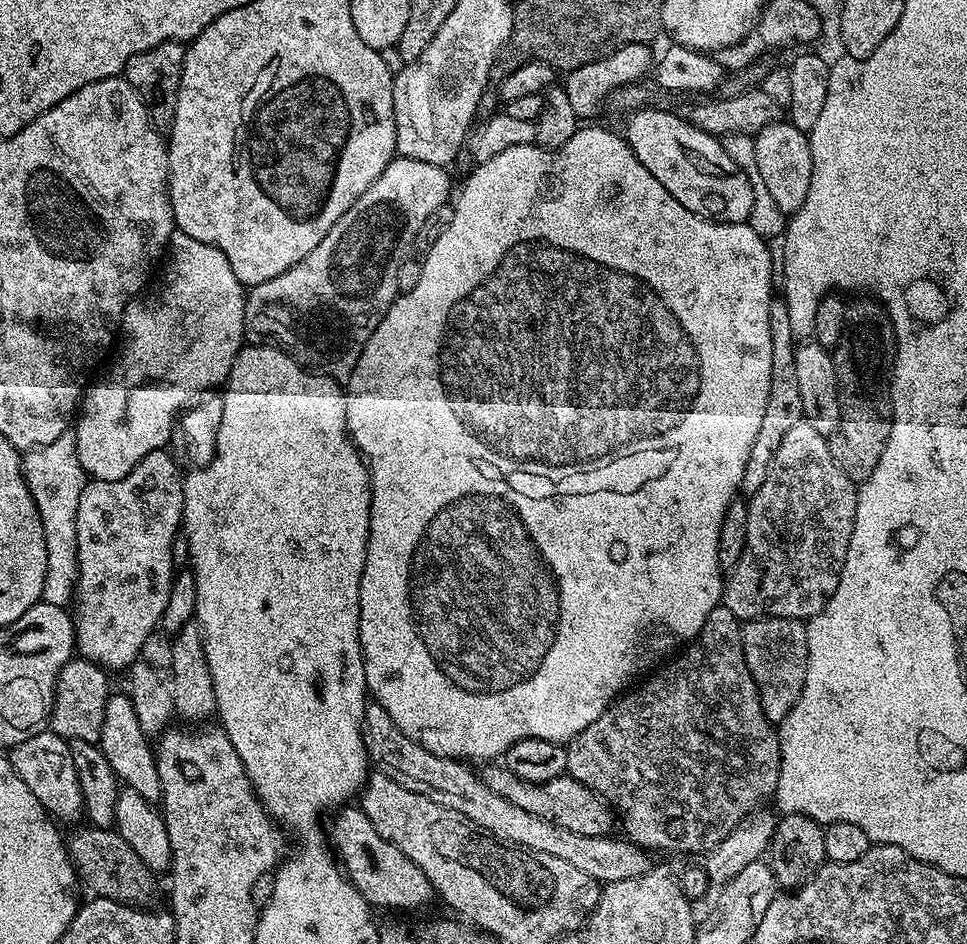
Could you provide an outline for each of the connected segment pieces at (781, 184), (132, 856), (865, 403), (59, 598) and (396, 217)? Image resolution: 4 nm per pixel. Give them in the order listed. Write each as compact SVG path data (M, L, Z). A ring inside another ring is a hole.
M777 122L756 133L753 148L758 172L770 190L775 205L786 214L794 214L802 202L806 202L806 194L812 185L812 146L809 137L790 122Z
M83 827L66 840L68 856L72 860L77 881L83 887L85 884L92 896L105 896L117 900L119 904L151 905L157 877L143 864L133 847L112 828Z
M872 298L857 300L860 301L849 303L846 310L846 322L851 331L837 342L832 352L836 385L840 387L840 428L829 439L828 445L842 474L854 482L863 482L874 474L874 466L878 466L878 458L882 458L882 450L886 450L892 429L892 402L886 387L886 356L884 360L884 332L891 329L892 323L883 303Z
M75 431L58 434L54 442L41 448L29 448L23 453L24 481L36 503L38 514L46 534L48 569L44 583L43 603L67 605L73 599L76 587L76 563L78 562L78 534L76 515L78 498L86 483L86 473L78 462L78 442Z
M397 155L388 163L386 170L382 170L382 174L378 174L378 178L365 190L362 198L358 198L358 202L354 202L354 206L350 206L350 210L346 210L346 214L342 214L342 218L338 218L338 222L330 230L330 234L326 234L326 238L322 238L322 242L318 242L318 246L314 246L314 250L310 250L310 254L306 254L306 258L302 258L302 262L290 266L290 270L278 274L278 278L270 278L270 282L253 284L247 289L244 301L245 333L253 341L268 341L285 350L291 350L298 357L300 363L309 369L319 370L323 375L330 376L337 382L347 382L352 377L354 366L358 366L358 358L362 354L370 334L374 334L378 322L382 322L386 310L390 310L390 306L396 301L396 297L400 292L398 266L404 260L404 253L408 243L412 241L414 234L418 234L418 230L422 230L422 222L426 222L426 218L430 218L430 214L434 214L434 210L438 210L438 206L449 203L450 196L448 197L448 191L451 190L452 184L448 181L448 171L447 167L439 164L418 162L414 158Z

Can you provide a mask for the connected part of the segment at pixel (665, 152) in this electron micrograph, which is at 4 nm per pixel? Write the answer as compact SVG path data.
M641 106L631 113L628 120L628 132L626 139L628 145L634 150L638 162L686 206L694 214L701 216L703 220L715 220L717 224L743 224L748 219L750 208L754 201L754 190L751 189L751 181L748 180L742 169L734 164L733 159L723 149L721 141L715 136L698 130L692 124L691 119L675 116L664 108L648 108Z

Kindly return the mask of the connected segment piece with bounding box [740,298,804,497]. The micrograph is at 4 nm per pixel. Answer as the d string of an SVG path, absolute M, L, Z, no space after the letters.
M773 298L770 302L770 342L772 343L770 394L766 398L766 414L762 414L762 427L758 429L758 438L754 438L750 459L746 461L746 474L742 474L740 492L745 497L753 496L758 486L766 482L770 462L774 462L774 454L778 454L778 445L782 443L782 438L799 420L804 419L802 398L798 391L798 377L794 371L797 341L790 330L790 310L787 303L780 298Z

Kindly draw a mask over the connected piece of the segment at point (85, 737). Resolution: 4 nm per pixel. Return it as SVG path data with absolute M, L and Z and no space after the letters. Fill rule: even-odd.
M73 658L62 666L56 679L56 693L52 699L50 728L66 741L81 740L91 744L100 743L102 718L106 714L109 673L93 660Z

